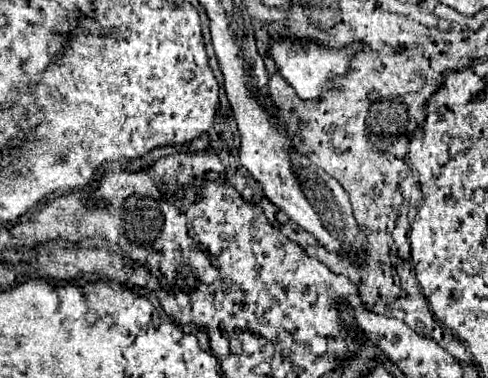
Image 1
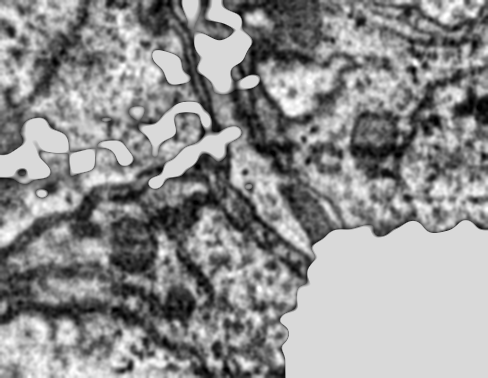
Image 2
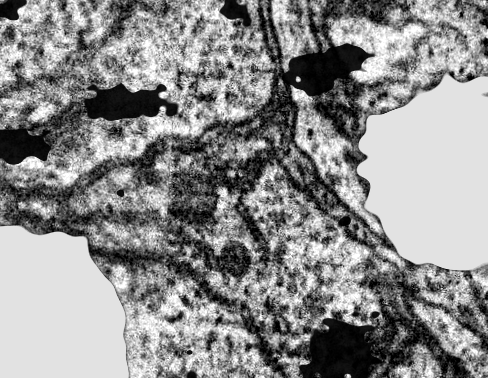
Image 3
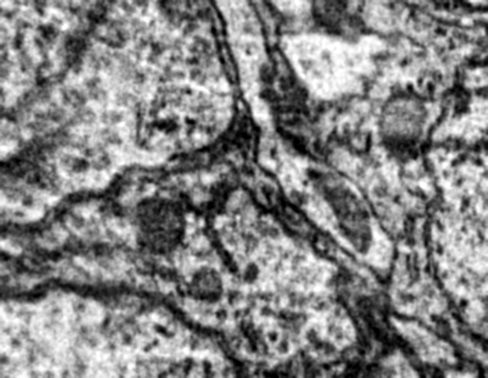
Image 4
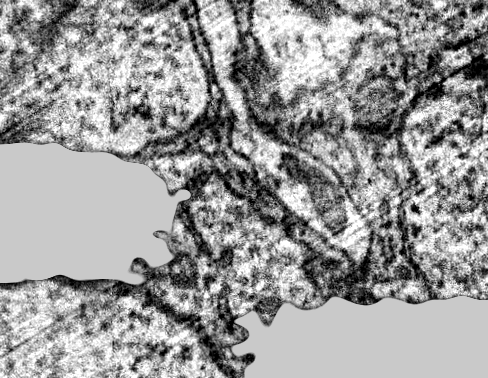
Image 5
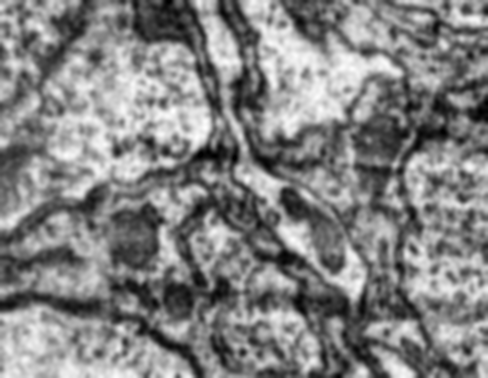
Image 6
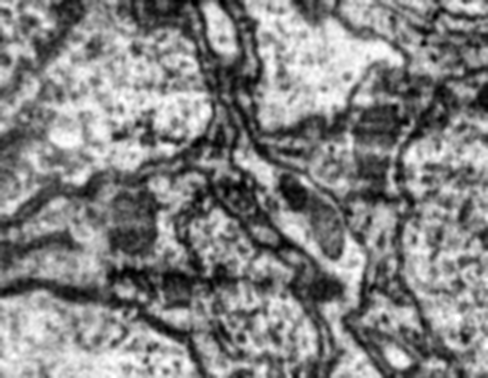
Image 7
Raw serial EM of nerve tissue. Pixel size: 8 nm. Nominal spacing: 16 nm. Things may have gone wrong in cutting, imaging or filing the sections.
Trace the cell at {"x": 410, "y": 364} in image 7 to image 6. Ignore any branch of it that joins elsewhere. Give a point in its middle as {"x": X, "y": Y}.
{"x": 399, "y": 371}

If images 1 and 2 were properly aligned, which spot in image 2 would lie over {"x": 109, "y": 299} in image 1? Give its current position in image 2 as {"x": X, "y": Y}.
{"x": 103, "y": 325}

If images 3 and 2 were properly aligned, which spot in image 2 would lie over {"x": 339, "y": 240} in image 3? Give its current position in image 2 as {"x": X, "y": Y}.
{"x": 282, "y": 278}

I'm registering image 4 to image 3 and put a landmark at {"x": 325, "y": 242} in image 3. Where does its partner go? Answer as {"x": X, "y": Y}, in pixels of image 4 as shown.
{"x": 295, "y": 261}

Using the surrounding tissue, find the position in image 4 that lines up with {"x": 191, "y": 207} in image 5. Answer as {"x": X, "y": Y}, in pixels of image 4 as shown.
{"x": 216, "y": 222}

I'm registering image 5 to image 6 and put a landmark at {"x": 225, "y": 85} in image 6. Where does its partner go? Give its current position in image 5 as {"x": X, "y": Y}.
{"x": 219, "y": 53}

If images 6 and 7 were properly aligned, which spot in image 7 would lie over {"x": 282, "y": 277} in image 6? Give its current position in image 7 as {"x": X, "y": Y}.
{"x": 281, "y": 264}

